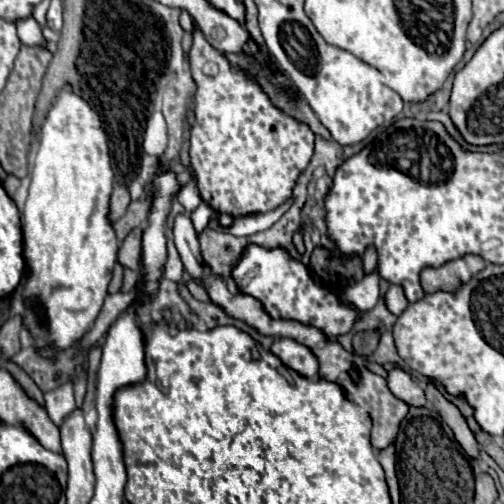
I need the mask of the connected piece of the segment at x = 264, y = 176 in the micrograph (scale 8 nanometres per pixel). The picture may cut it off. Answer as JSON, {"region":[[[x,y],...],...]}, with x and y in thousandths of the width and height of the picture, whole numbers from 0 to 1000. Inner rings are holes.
{"region":[[[385,63],[385,87],[373,105],[385,159],[393,167],[385,222],[389,246],[377,258],[377,321],[401,397],[437,425],[464,433],[536,421],[552,413],[583,377],[595,341],[611,329],[623,302],[623,266],[611,250],[560,226],[540,210],[532,190],[512,167],[504,167],[484,143],[464,143],[448,115],[440,115],[405,79],[397,63]]]}

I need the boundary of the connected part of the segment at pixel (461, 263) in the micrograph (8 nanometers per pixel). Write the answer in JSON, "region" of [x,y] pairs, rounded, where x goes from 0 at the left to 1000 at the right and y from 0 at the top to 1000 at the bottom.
{"region":[[[917,508],[913,516],[893,516],[873,532],[841,532],[841,540],[833,540],[833,560],[841,579],[905,575],[960,528],[964,520],[952,516],[952,508]]]}

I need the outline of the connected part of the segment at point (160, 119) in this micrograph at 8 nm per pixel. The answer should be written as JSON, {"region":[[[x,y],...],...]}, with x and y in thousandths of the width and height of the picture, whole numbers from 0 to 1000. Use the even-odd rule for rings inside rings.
{"region":[[[306,222],[290,238],[286,262],[286,302],[294,306],[321,306],[329,298],[333,266],[329,266],[329,240],[317,222]]]}

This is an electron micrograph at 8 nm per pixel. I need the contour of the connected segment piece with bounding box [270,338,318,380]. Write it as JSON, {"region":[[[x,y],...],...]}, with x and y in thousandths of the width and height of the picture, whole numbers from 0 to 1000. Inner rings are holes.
{"region":[[[552,671],[536,687],[536,698],[544,706],[552,706],[563,726],[571,726],[575,734],[591,738],[595,746],[603,746],[611,754],[631,750],[631,714],[627,714],[627,706],[611,690],[591,683],[587,675]]]}

